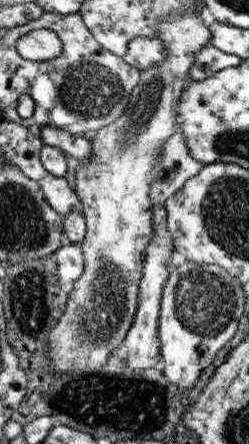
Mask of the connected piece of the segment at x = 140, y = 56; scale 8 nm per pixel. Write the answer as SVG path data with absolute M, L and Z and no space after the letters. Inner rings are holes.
M137 37L127 47L123 60L134 66L137 70L143 71L162 64L168 57L166 44L159 37Z

